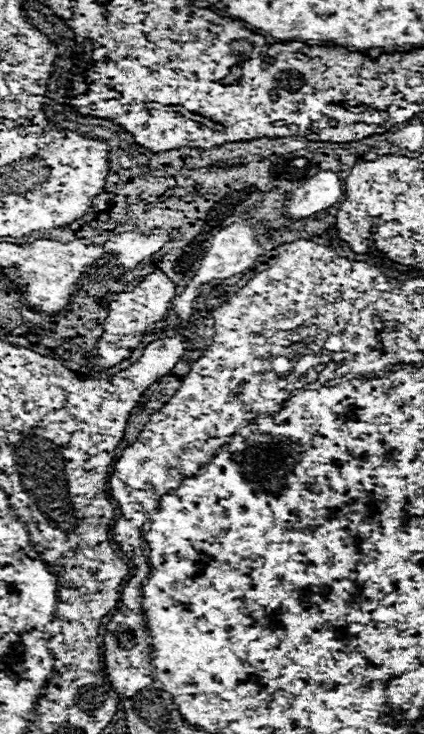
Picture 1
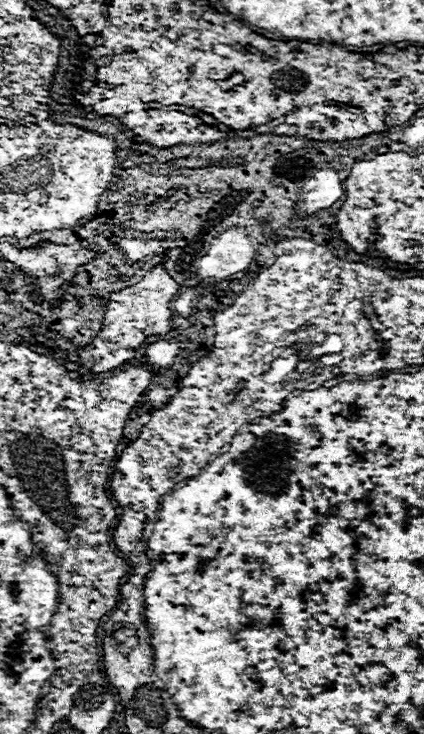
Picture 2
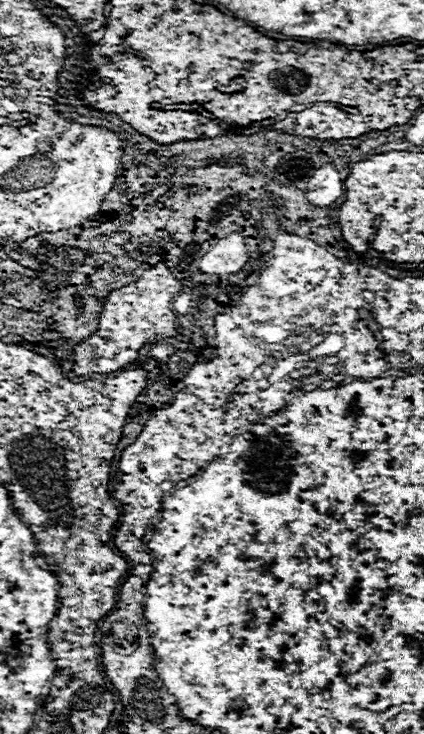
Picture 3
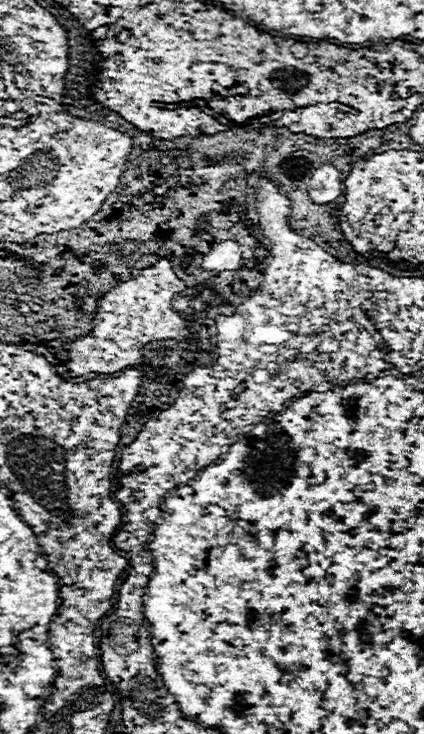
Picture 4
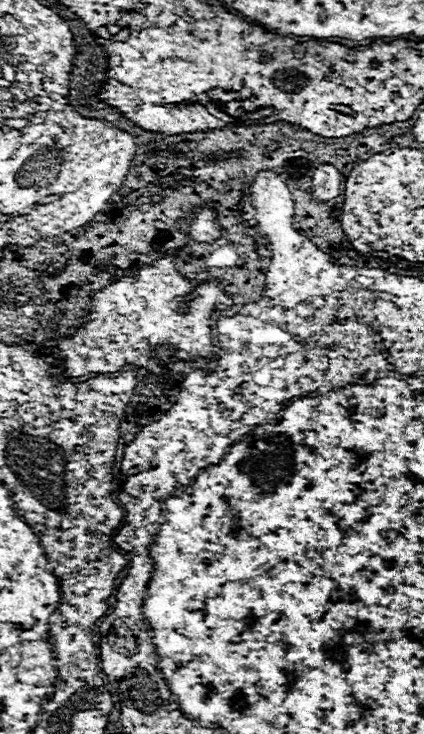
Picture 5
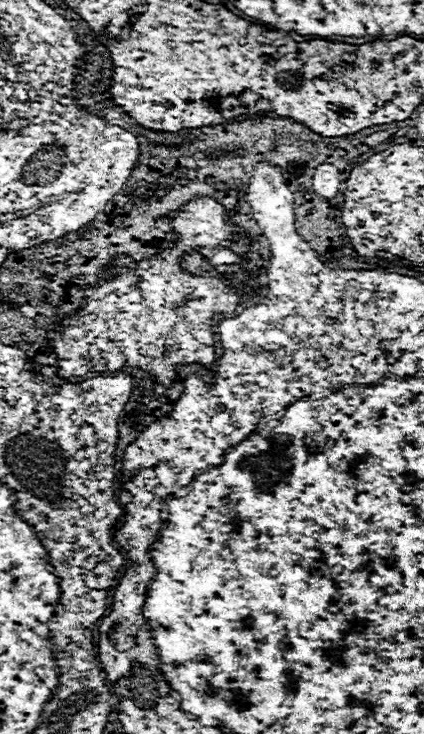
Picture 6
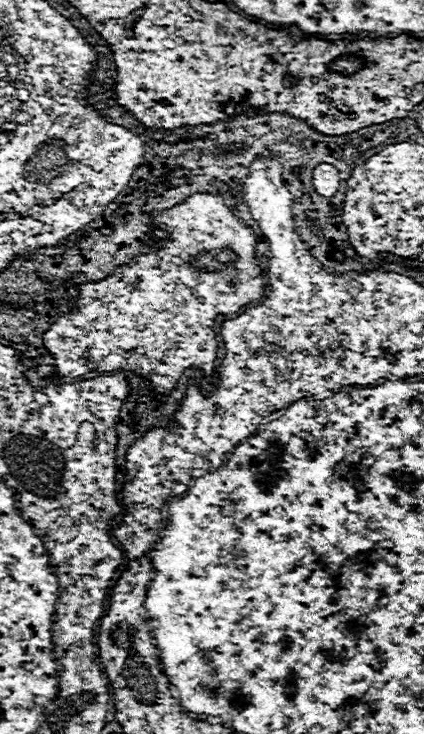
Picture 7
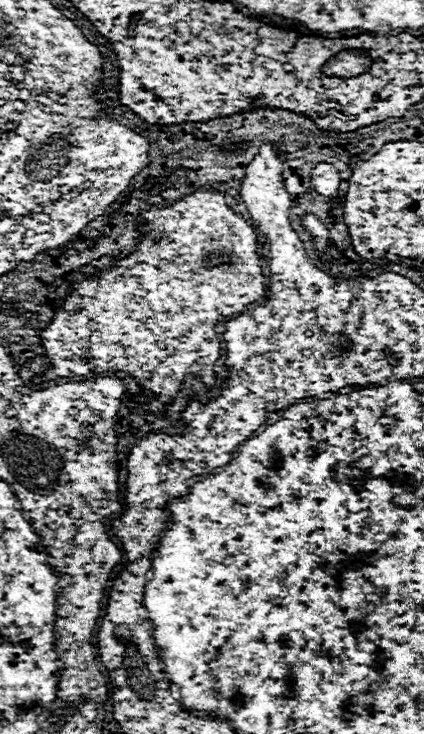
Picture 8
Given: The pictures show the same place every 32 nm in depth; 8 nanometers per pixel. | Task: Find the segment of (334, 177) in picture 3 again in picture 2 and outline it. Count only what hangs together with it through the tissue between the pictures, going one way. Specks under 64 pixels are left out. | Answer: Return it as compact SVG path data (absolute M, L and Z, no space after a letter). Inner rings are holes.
M334 168L316 170L316 174L306 182L300 196L300 208L304 212L316 212L332 206L344 194L342 180Z

